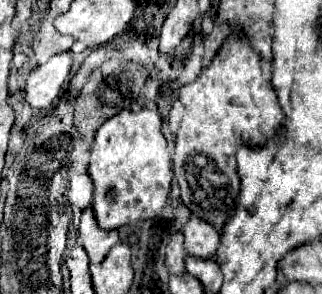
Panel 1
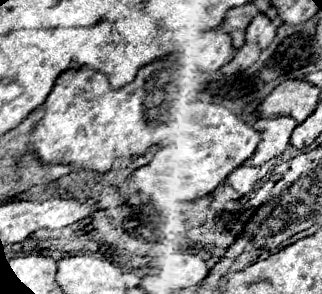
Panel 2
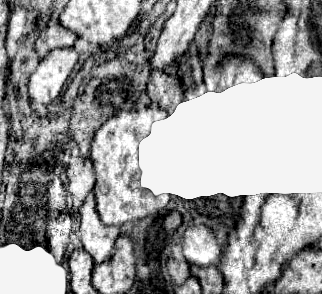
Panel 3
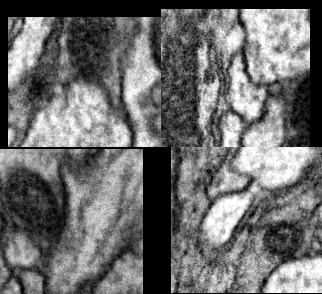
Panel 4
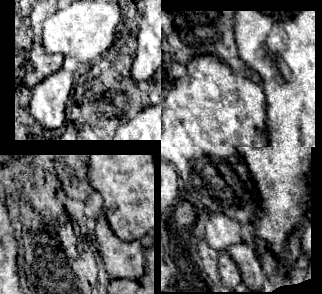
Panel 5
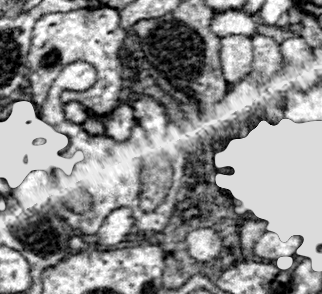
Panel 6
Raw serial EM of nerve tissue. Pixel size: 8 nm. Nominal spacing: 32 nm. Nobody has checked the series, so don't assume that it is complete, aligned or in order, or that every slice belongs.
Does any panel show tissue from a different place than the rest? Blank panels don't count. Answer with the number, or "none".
6

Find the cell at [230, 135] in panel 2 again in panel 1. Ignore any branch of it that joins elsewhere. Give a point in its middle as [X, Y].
[131, 166]

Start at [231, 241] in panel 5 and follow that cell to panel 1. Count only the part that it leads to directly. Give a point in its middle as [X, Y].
[200, 241]

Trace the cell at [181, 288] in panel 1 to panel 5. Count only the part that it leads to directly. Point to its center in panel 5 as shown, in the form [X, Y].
[229, 272]

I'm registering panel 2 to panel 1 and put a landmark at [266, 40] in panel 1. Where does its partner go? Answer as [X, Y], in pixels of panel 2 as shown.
[11, 136]

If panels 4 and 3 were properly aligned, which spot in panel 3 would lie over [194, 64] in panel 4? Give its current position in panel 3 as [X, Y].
[45, 203]

